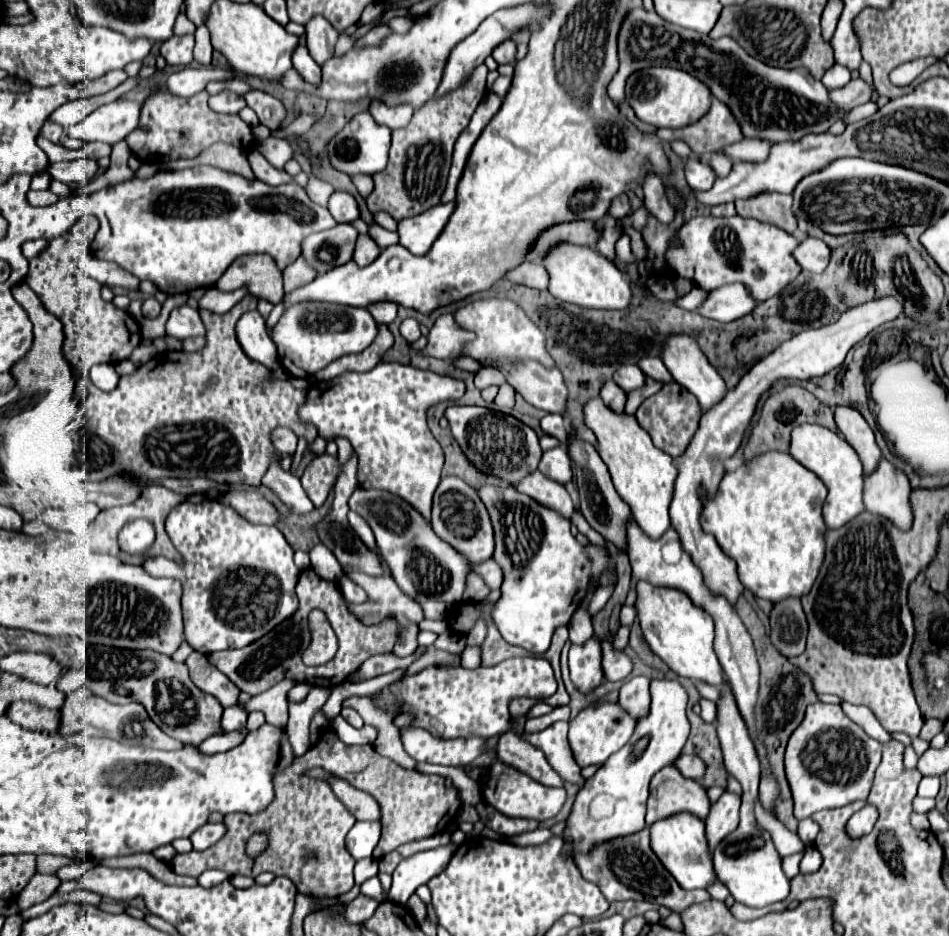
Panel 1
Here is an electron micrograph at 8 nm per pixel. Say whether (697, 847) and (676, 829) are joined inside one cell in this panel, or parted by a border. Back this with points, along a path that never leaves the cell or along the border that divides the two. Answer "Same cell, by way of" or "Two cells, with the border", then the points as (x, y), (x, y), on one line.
Same cell, by way of (685, 838)

